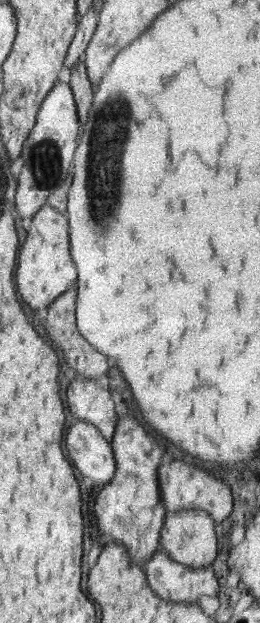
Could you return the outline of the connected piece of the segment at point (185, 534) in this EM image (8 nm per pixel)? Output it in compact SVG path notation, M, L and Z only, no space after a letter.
M201 510L170 512L163 526L161 548L170 553L170 559L190 569L218 563L218 527L214 527L215 524L218 523Z

